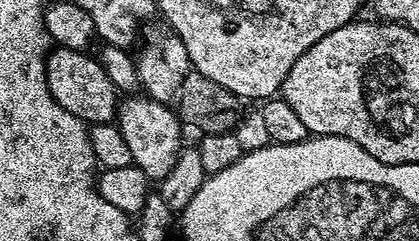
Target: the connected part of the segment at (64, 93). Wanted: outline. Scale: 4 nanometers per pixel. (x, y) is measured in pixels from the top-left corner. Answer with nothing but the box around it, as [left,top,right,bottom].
[47,47,118,125]

